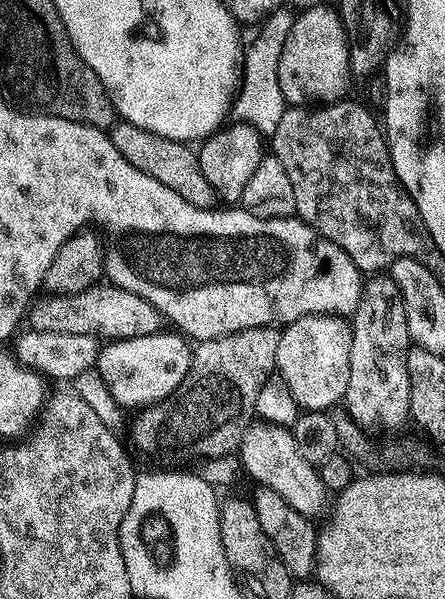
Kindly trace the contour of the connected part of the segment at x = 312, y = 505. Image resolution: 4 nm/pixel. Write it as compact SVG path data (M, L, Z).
M253 422L244 431L238 449L243 475L249 476L262 488L270 488L282 494L298 514L312 518L315 512L324 504L326 489L317 465L306 462L294 443L294 434L291 428L283 428L280 424L271 422Z

